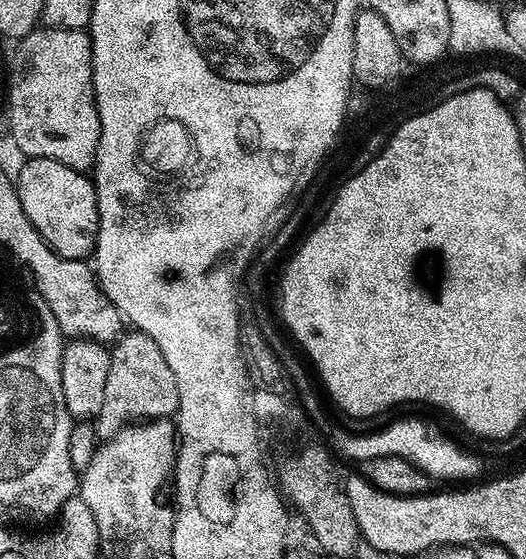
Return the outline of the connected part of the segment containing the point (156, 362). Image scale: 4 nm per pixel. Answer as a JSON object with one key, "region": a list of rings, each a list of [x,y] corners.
{"region":[[[140,332],[122,333],[112,347],[109,359],[111,372],[107,372],[107,389],[103,395],[103,408],[95,419],[98,439],[114,438],[130,424],[140,424],[154,418],[176,415],[179,404],[179,388],[175,384],[175,372],[167,368],[163,352],[151,336]]]}

